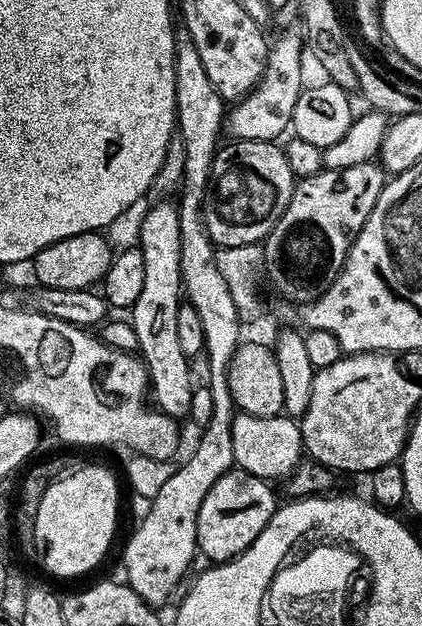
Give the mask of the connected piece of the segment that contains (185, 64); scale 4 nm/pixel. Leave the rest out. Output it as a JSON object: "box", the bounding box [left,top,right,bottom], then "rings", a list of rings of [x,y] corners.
{"box":[123,19,242,607],"rings":[[[182,19],[177,20],[173,24],[173,29],[175,31],[175,101],[176,101],[176,117],[177,117],[177,128],[178,128],[178,135],[182,139],[186,151],[186,161],[184,163],[184,171],[182,175],[182,184],[180,187],[180,196],[182,195],[181,199],[178,199],[178,211],[179,211],[179,221],[180,221],[180,237],[181,237],[181,273],[182,273],[182,283],[183,283],[183,290],[186,294],[187,302],[194,307],[196,311],[198,311],[199,319],[202,321],[203,327],[203,335],[204,335],[204,343],[205,343],[205,354],[206,358],[209,363],[209,371],[210,377],[209,381],[206,384],[207,388],[211,391],[211,397],[214,399],[214,411],[210,415],[210,419],[205,423],[202,427],[202,432],[204,433],[200,437],[200,442],[196,445],[196,450],[193,451],[192,454],[189,455],[188,458],[183,458],[181,467],[178,471],[175,471],[174,475],[170,477],[163,484],[161,488],[159,488],[158,495],[154,495],[154,497],[150,500],[150,504],[147,506],[148,514],[145,515],[144,518],[140,521],[140,526],[137,527],[136,530],[133,531],[132,534],[128,537],[128,542],[124,545],[124,573],[123,576],[126,578],[126,584],[130,586],[135,593],[141,597],[144,602],[153,607],[164,607],[168,604],[168,597],[172,593],[175,592],[178,585],[185,580],[186,574],[192,568],[192,560],[195,558],[196,553],[198,552],[196,548],[196,524],[198,523],[198,511],[202,507],[202,499],[206,499],[206,495],[210,491],[210,487],[214,487],[214,483],[220,476],[224,473],[227,473],[229,469],[233,468],[234,465],[234,439],[232,438],[232,419],[234,414],[237,412],[236,405],[232,402],[232,396],[229,393],[228,389],[228,367],[230,363],[230,359],[233,358],[233,355],[236,353],[236,349],[241,342],[242,336],[240,337],[240,329],[242,329],[242,322],[237,315],[237,309],[234,305],[234,301],[232,300],[232,295],[230,295],[230,289],[228,289],[226,285],[226,281],[220,275],[220,271],[217,269],[217,265],[213,261],[213,252],[214,246],[212,241],[209,239],[208,232],[205,230],[204,227],[204,216],[203,216],[203,205],[205,199],[205,192],[208,189],[209,183],[209,173],[212,170],[212,163],[215,157],[215,152],[219,146],[218,137],[221,135],[224,129],[224,122],[226,119],[226,103],[219,92],[216,91],[216,88],[213,87],[213,84],[210,83],[209,76],[206,75],[206,69],[202,65],[201,56],[198,55],[197,48],[194,47],[193,37],[190,35],[189,28],[186,27],[184,21]]]}

